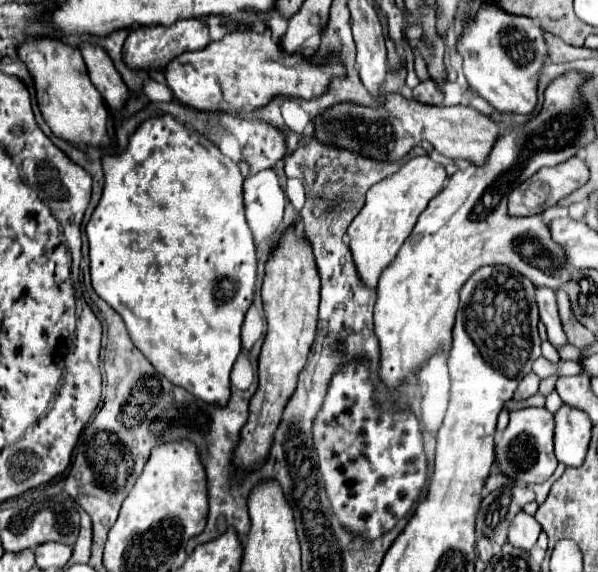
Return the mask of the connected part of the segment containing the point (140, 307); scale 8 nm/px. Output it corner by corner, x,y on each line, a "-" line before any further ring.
170,115
144,121
134,135
130,135
128,149
122,155
106,155
102,159
108,163
108,183
104,185
104,195
108,203
98,203
88,225
86,237
90,245
90,275
94,291
124,319
130,339
138,351
152,363
152,367
162,373
172,385
186,389
196,399
202,399
210,405
226,405
230,399
230,371
236,357
242,351
240,345
240,329
248,307
252,305
252,293
256,283
256,251
252,245
252,235
244,217
244,201
242,201
242,183
244,177
234,161
224,157
218,147
214,147
204,135
190,133
180,121

